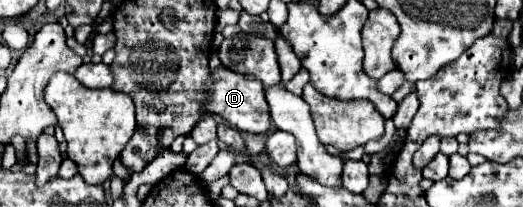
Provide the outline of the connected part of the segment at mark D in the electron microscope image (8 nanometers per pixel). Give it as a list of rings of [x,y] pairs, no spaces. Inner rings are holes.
[[[218,66],[212,72],[212,84],[208,88],[208,100],[204,104],[204,112],[220,116],[232,128],[238,128],[240,132],[248,132],[248,134],[262,134],[270,128],[270,110],[264,98],[262,82],[258,82],[252,76],[232,72],[224,66]]]

